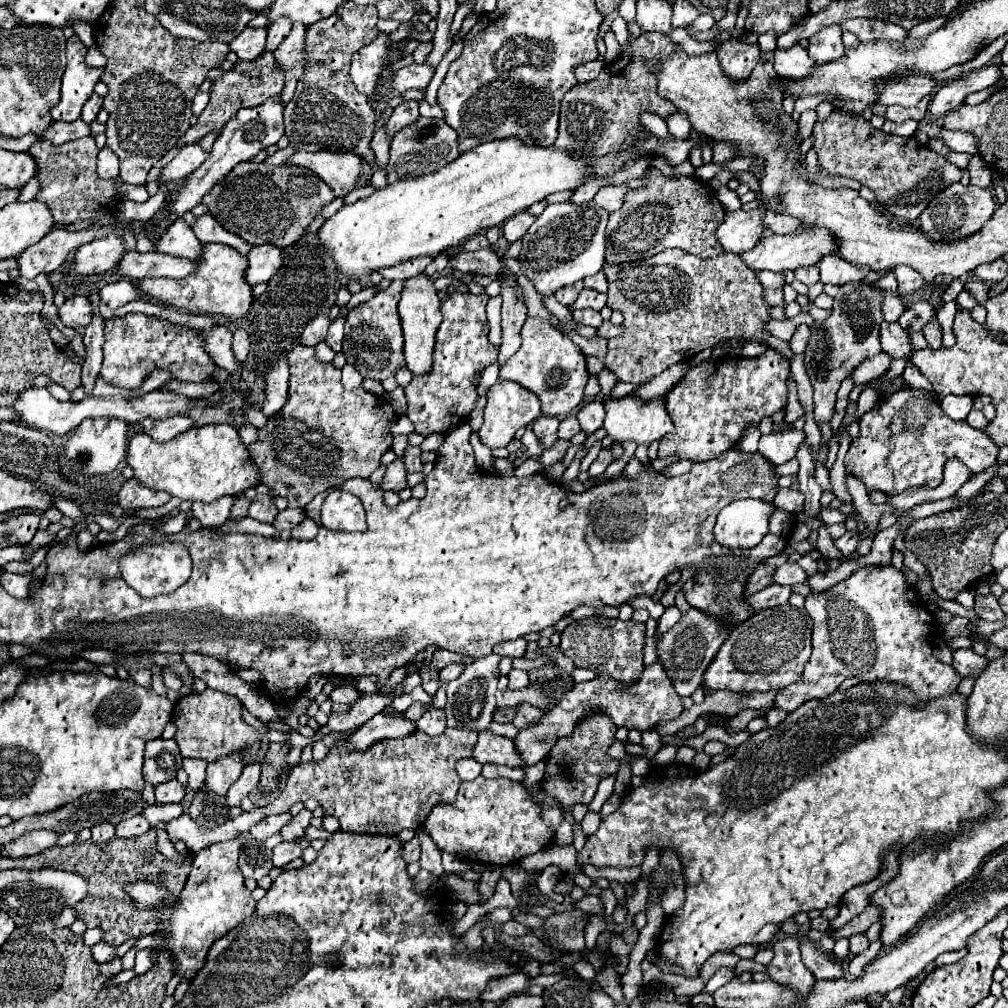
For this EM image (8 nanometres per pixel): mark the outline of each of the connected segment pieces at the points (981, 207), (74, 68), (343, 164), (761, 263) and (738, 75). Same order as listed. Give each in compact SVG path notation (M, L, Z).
M953 183L935 199L931 199L931 203L925 207L925 211L919 217L919 227L933 241L957 241L977 233L983 227L983 223L991 219L991 213L995 209L997 203L989 189L979 189L975 185L963 187L961 183Z
M79 37L67 39L67 69L63 73L61 85L61 101L55 109L51 109L51 117L55 121L75 121L81 117L81 109L87 99L93 95L95 83L101 81L103 69L89 67L85 63L87 47L79 41Z
M295 151L285 165L301 165L305 169L311 169L317 177L321 177L337 197L347 195L361 171L361 157L353 153L333 153L333 151Z
M799 227L797 231L793 233L787 233L787 235L771 235L767 239L763 239L759 245L755 245L751 251L747 253L741 253L741 259L743 263L753 269L753 271L763 271L763 269L769 269L769 271L775 271L775 273L781 273L781 271L787 271L787 269L797 269L797 267L811 267L811 265L817 265L825 255L829 253L835 253L837 251L837 239L831 231L823 229L823 227L813 227L813 229L807 229L807 227Z
M727 39L727 41L715 41L715 53L719 59L719 65L723 73L735 81L743 81L751 75L753 67L759 63L759 45Z

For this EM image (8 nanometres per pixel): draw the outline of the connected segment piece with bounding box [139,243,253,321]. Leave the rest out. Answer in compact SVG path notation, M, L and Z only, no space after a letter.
M207 243L203 245L203 249L205 253L195 273L187 275L185 279L143 279L139 281L141 291L167 305L183 309L187 313L201 313L201 315L213 315L213 317L223 315L233 321L243 319L253 303L253 287L245 279L247 257L219 243Z

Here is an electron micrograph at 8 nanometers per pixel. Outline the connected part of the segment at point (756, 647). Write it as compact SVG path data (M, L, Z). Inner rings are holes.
M777 605L763 609L743 621L721 645L715 661L705 673L709 689L729 689L735 693L783 689L801 681L803 667L811 657L811 627L813 621L805 609Z

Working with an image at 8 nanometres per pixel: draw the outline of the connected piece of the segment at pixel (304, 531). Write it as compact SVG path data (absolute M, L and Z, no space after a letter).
M307 517L303 523L299 523L293 531L291 531L291 537L293 539L301 539L301 541L311 541L317 533L317 525Z

